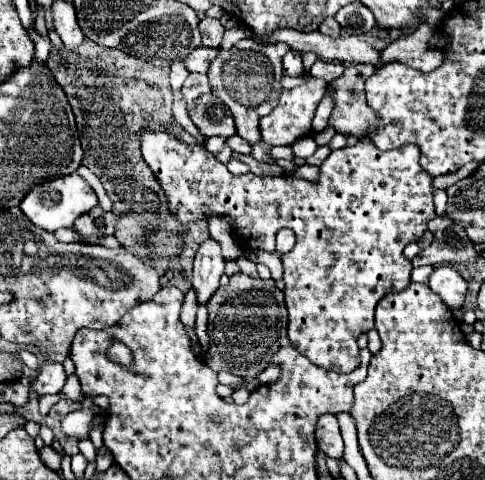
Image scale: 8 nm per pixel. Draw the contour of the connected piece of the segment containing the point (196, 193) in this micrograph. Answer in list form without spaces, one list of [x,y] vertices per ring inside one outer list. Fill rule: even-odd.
[[[160,131],[142,133],[142,157],[166,189],[170,211],[176,213],[182,223],[206,217],[208,205],[210,215],[228,217],[242,247],[254,247],[268,253],[276,251],[276,233],[280,229],[288,227],[296,233],[296,245],[288,253],[280,255],[284,265],[288,339],[314,365],[338,373],[350,373],[358,367],[356,339],[374,327],[374,309],[378,301],[384,295],[400,293],[410,285],[412,263],[402,255],[404,247],[418,241],[428,229],[428,221],[438,217],[432,201],[430,173],[422,169],[420,149],[416,145],[380,151],[372,141],[358,141],[354,147],[332,151],[320,165],[318,181],[286,175],[234,175],[204,147],[186,147],[174,135]],[[174,155],[182,155],[184,159],[182,169],[178,165],[178,175]]]

